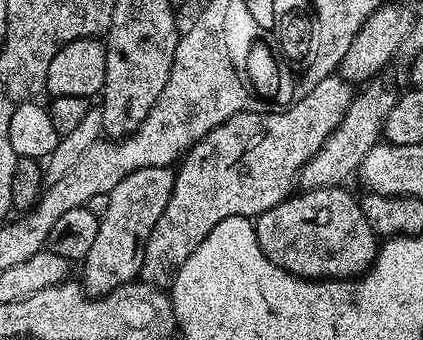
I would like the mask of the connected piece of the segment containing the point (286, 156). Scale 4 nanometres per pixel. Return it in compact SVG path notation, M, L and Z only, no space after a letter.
M333 75L322 79L322 83L314 87L314 91L310 91L305 97L293 101L283 109L267 113L239 113L226 119L226 123L214 127L201 141L197 141L187 153L183 154L175 170L176 182L173 195L170 196L165 211L159 216L158 223L155 223L150 233L150 239L144 248L140 277L149 285L171 286L182 263L186 263L186 259L194 255L202 239L206 239L206 235L210 235L210 231L214 231L214 227L218 227L222 219L227 217L255 219L270 207L286 200L297 184L300 168L316 154L318 147L322 147L322 143L335 131L338 123L342 123L353 96L353 86L338 75Z

